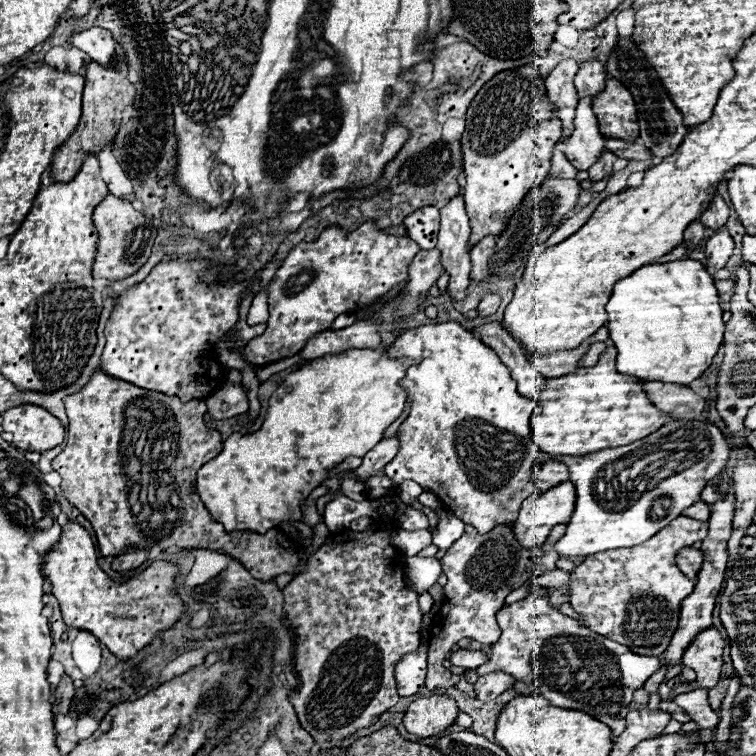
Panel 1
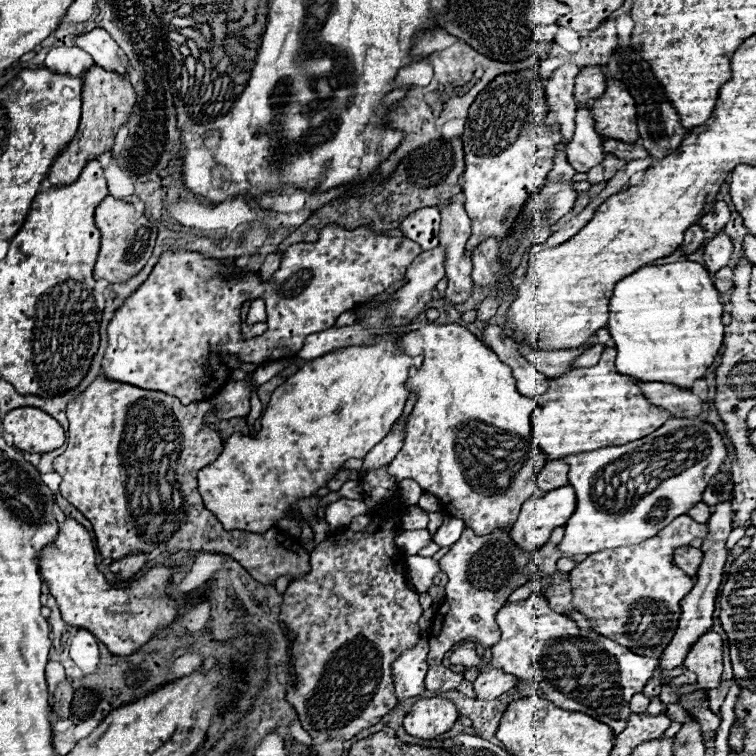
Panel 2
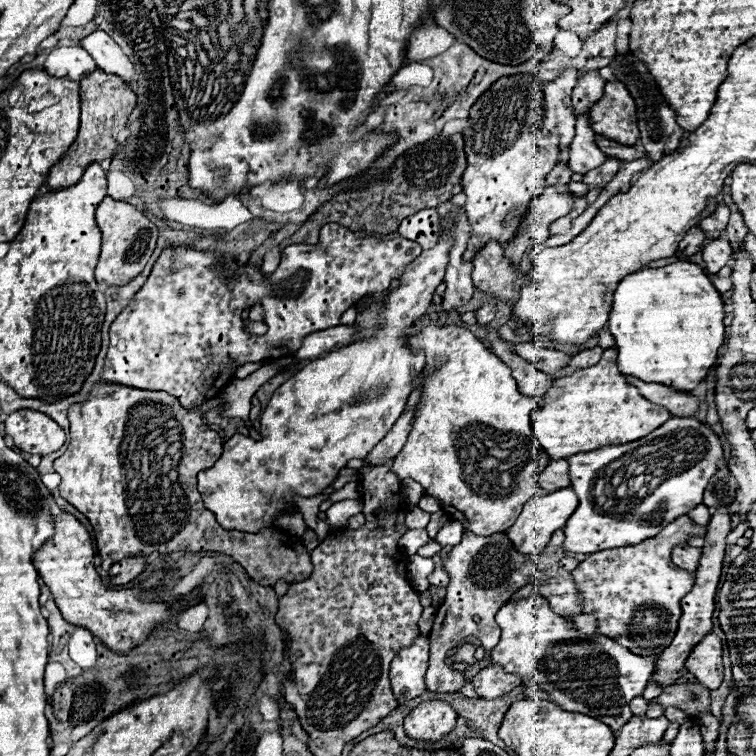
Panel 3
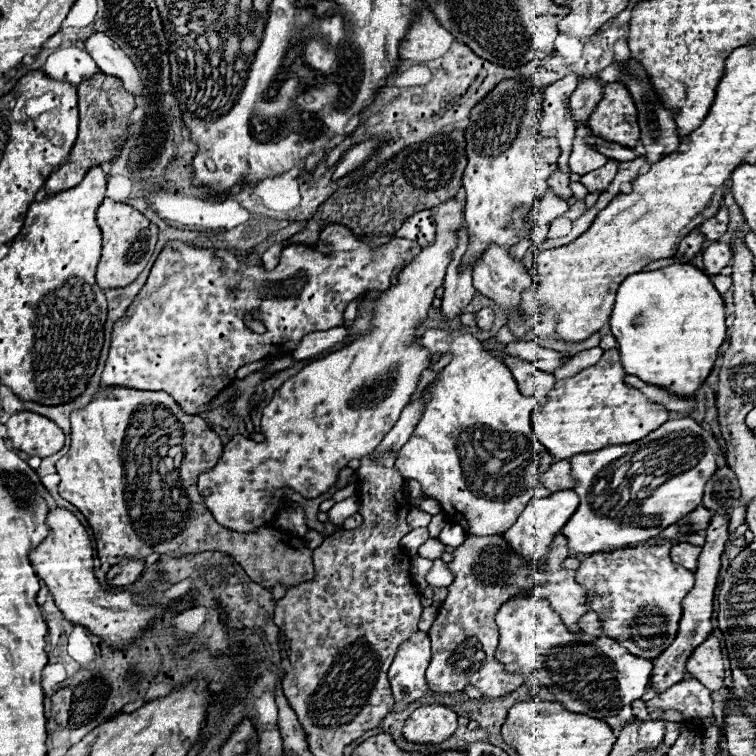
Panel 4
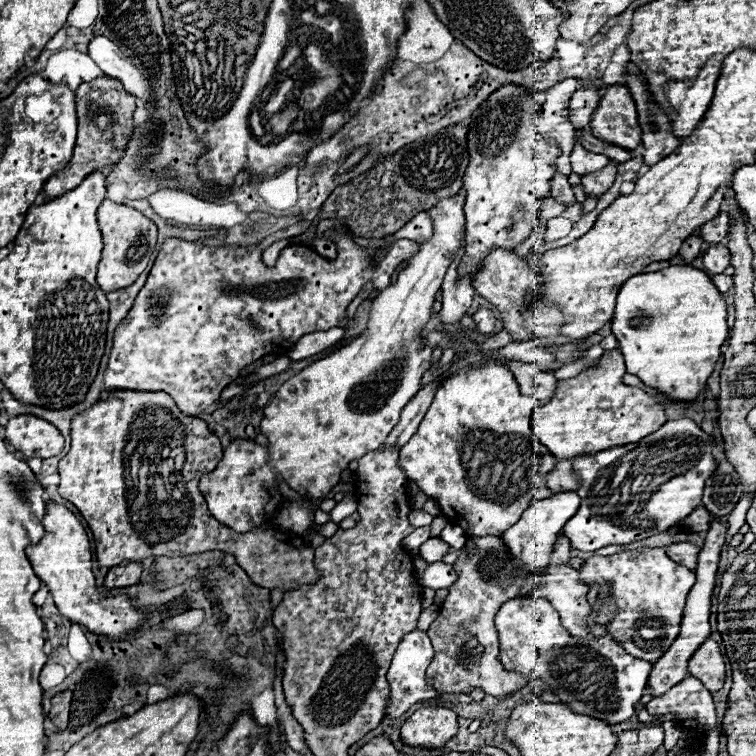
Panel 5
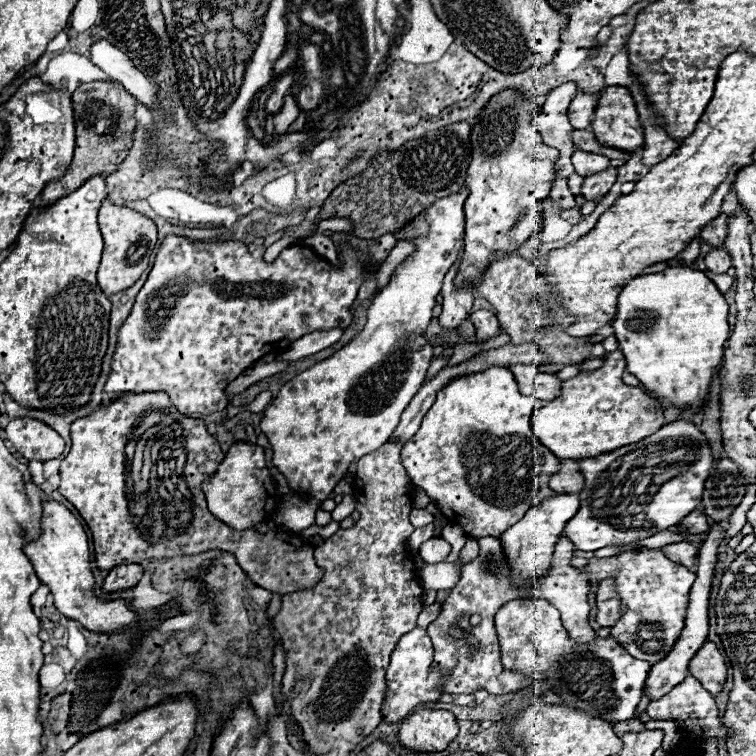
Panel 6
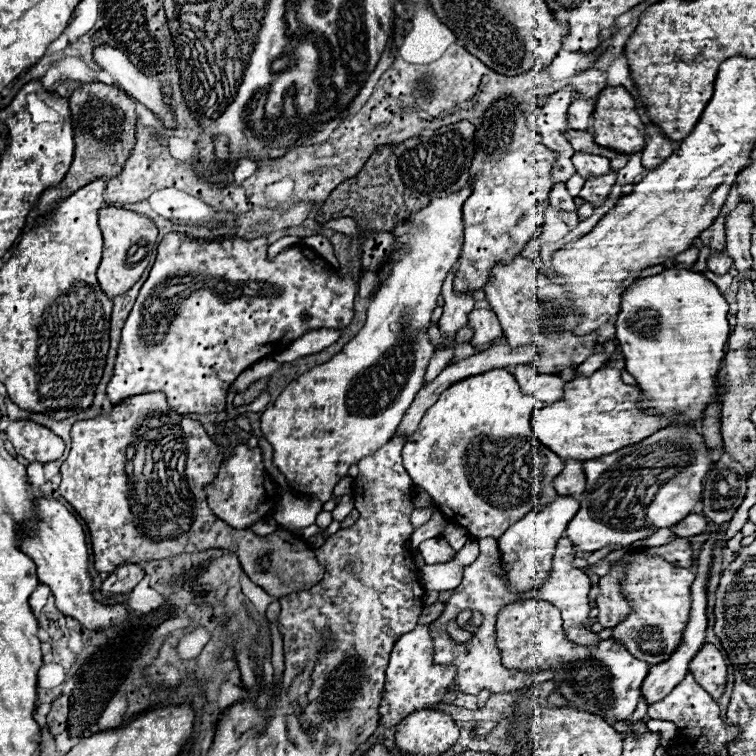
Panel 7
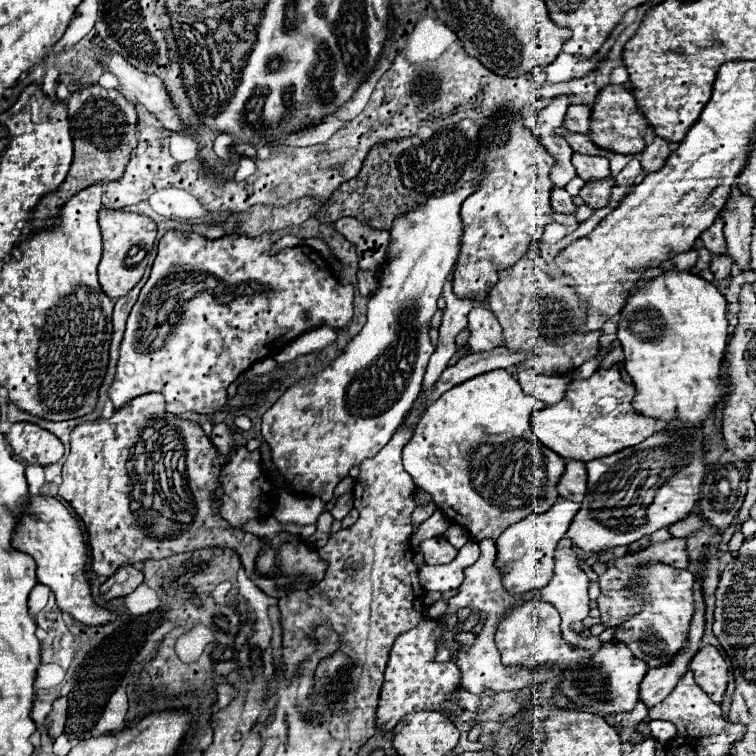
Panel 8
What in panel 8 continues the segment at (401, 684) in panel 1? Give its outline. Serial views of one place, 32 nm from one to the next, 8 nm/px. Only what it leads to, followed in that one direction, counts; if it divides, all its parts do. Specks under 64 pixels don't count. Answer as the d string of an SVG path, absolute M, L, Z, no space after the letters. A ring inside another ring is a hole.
M436 620L420 622L416 628L400 634L392 646L390 660L384 674L384 686L380 692L380 704L378 704L378 728L380 730L392 730L406 714L418 712L418 710L434 710L434 712L460 712L462 708L456 704L456 698L450 698L458 686L460 686L460 670L454 662L440 664L434 660L436 656L436 640L444 638L452 648L458 648L460 644L454 640L452 632L438 628Z

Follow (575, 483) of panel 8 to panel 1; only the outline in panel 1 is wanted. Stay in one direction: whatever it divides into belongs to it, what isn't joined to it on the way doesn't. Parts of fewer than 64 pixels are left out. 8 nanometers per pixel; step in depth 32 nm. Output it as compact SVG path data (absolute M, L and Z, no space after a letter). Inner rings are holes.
M554 460L536 464L532 468L532 480L534 480L536 492L544 492L544 490L552 488L554 484L568 480L568 468L562 462L554 462Z

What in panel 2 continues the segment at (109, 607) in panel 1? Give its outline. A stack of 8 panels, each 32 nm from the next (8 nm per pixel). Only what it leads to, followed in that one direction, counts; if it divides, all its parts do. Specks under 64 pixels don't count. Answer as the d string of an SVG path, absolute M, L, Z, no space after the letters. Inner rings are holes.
M68 516L60 524L58 538L50 546L46 546L38 556L40 556L40 564L38 564L40 574L48 582L50 594L56 598L56 602L60 606L64 622L70 624L70 626L84 628L84 630L92 632L116 656L134 654L138 648L142 648L154 636L154 632L170 626L178 618L178 602L168 594L172 574L176 572L174 566L156 564L144 576L140 576L140 580L130 580L128 586L118 588L116 584L108 582L106 576L96 568L96 550L94 550L92 536L88 534L88 530L82 524L78 524L76 520L68 518Z

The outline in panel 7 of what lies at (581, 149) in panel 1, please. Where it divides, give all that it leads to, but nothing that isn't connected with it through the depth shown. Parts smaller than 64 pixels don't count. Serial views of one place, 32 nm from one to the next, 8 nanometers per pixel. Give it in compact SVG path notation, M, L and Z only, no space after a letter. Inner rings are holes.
M576 152L572 156L572 162L576 166L576 174L580 174L582 178L588 176L602 176L604 172L610 170L610 160L604 156L596 156L596 154L584 154L584 152Z

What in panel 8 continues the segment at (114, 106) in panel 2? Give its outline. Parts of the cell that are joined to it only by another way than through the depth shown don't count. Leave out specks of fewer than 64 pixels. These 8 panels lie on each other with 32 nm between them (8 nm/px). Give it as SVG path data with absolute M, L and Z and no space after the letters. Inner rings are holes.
M92 84L74 92L68 100L68 120L70 120L70 130L74 140L74 160L66 180L58 186L58 190L48 192L36 206L32 230L46 228L46 224L54 224L58 214L56 208L60 208L68 198L72 198L82 188L92 186L96 182L118 180L138 142L134 104L128 102L114 88L102 88L100 84Z

